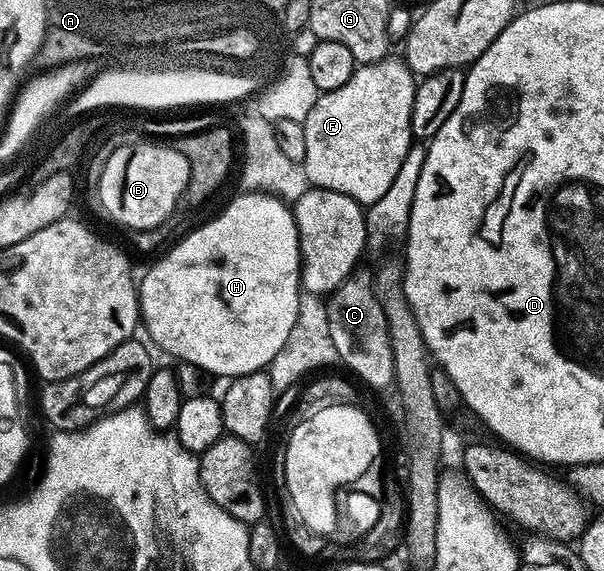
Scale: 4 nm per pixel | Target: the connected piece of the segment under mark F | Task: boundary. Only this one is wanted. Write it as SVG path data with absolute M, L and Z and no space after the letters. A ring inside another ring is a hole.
M385 59L361 65L342 87L320 93L303 126L306 159L303 171L309 186L338 191L369 207L390 188L411 148L412 112L417 78L403 60Z

